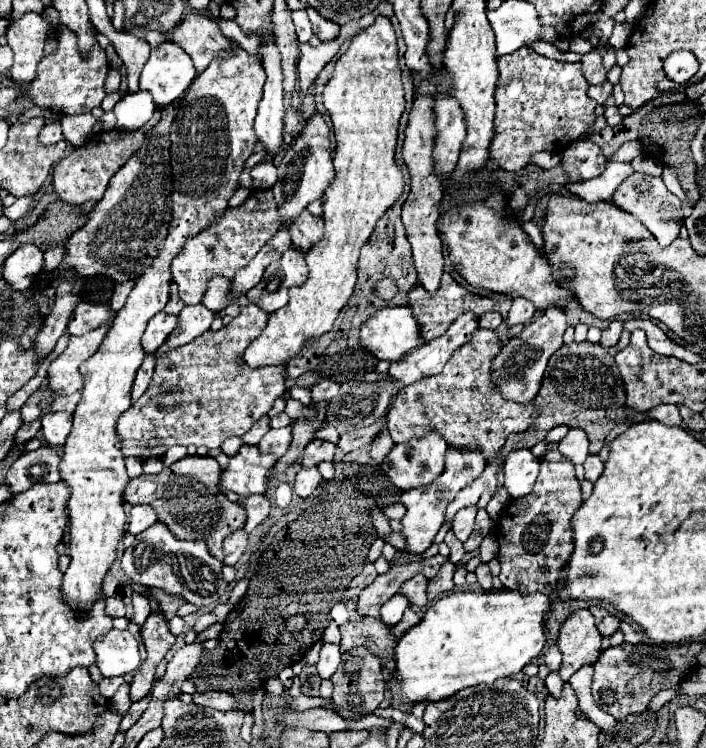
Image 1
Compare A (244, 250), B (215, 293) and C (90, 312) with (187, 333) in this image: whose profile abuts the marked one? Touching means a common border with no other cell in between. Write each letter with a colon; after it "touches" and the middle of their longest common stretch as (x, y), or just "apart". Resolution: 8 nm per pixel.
A: touches (193, 304)
B: touches (207, 307)
C: apart

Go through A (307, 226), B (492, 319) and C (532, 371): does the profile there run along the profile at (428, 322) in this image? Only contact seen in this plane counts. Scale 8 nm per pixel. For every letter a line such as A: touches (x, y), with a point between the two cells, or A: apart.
A: apart
B: touches (484, 314)
C: apart

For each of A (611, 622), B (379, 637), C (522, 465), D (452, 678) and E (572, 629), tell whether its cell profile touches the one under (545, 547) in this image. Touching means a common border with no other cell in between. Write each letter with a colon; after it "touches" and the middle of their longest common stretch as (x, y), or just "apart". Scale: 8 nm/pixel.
A: apart
B: apart
C: touches (532, 486)
D: touches (528, 593)
E: apart

